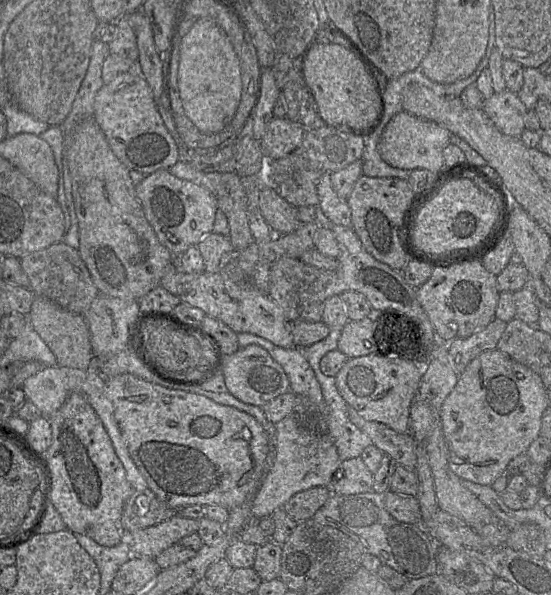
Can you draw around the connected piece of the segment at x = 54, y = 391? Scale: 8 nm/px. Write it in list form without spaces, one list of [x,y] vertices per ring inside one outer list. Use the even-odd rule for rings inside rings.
[[[55,365],[46,367],[28,377],[23,382],[21,388],[24,391],[26,400],[32,402],[40,410],[41,417],[45,418],[51,418],[60,409],[72,392],[83,393],[102,421],[112,441],[114,451],[126,471],[127,480],[135,491],[144,490],[147,488],[146,480],[130,457],[125,438],[123,437],[122,431],[114,416],[113,404],[105,395],[105,381],[108,378],[109,377],[103,377],[98,372],[87,371],[87,369]]]

